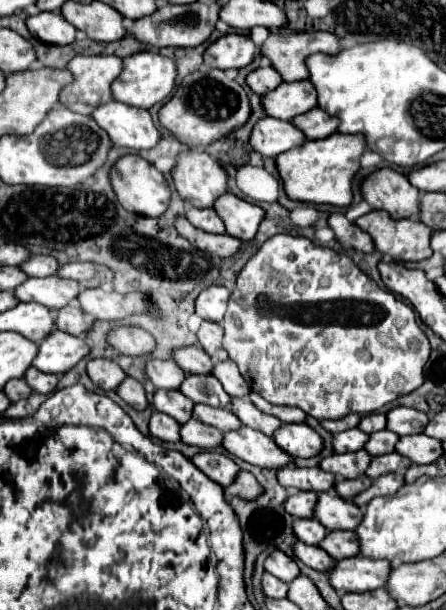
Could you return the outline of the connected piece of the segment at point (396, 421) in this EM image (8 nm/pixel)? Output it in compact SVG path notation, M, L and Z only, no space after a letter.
M395 407L387 413L387 429L397 435L413 435L421 433L427 425L429 417L411 407Z

